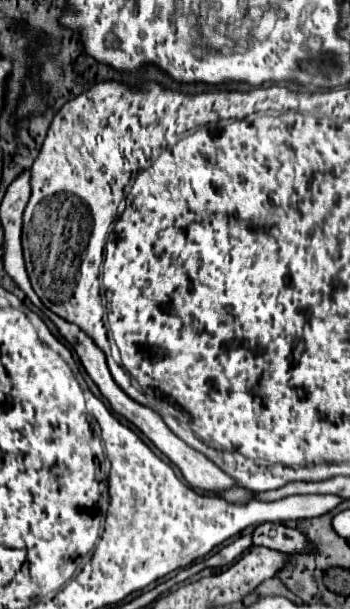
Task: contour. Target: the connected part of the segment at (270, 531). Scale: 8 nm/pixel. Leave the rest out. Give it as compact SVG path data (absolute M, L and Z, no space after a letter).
M264 522L254 528L252 546L266 546L286 554L312 552L312 544L298 530L274 522Z

